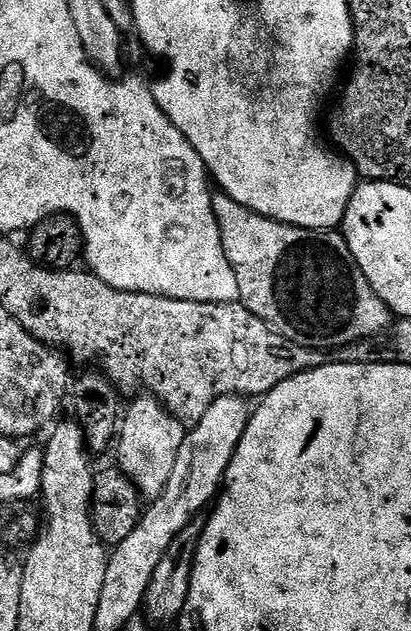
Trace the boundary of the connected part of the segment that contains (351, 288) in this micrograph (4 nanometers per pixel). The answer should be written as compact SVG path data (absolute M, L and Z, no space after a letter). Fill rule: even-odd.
M223 193L213 194L212 208L218 221L226 261L230 261L234 277L238 277L239 302L250 309L250 313L282 333L282 337L303 347L334 353L360 339L385 334L393 326L392 310L384 304L382 297L378 297L378 293L374 293L362 269L356 267L354 253L350 253L350 245L346 245L339 230L315 231L279 223L246 209L246 205L238 205L238 201Z

